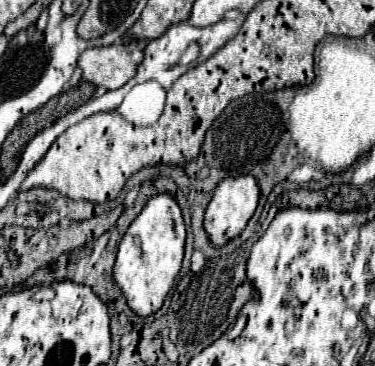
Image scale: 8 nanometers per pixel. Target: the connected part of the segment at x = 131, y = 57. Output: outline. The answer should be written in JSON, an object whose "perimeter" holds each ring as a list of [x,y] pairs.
{"perimeter":[[[136,39],[130,43],[114,43],[108,47],[92,47],[86,49],[78,65],[82,69],[82,81],[90,81],[96,87],[102,85],[106,89],[118,89],[128,83],[138,65],[144,59],[144,41]]]}

